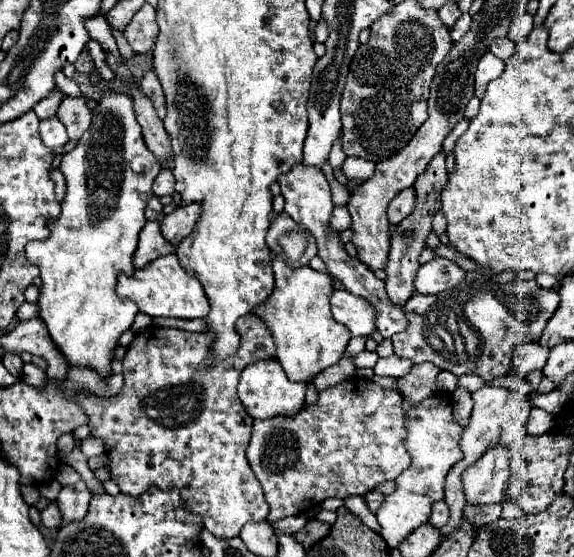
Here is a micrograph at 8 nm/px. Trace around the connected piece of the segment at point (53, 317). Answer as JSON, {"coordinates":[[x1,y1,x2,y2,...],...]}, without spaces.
{"coordinates":[[117,90,101,92,87,134,83,134,75,150,63,154,59,170,63,172,67,184,67,194,61,202,61,214,59,218,49,222,49,238,45,238,45,242,29,242,25,246,25,256,29,258,29,262,41,268,43,286,37,300,39,318,45,322,53,342,59,346,71,366,87,366,101,376,107,376,111,370,109,362,113,358,113,348,117,346,119,334,131,328,135,314,139,312,135,302,119,298,115,290,117,274,121,270,127,274,135,272,131,254,135,254,139,230,143,230,143,226,147,224,145,206,153,196,153,180,161,172,161,166,143,142,131,94]]}

